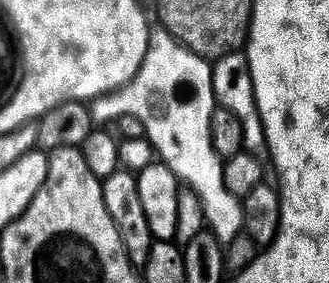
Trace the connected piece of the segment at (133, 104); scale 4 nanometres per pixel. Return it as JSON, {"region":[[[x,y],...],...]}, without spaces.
{"region":[[[154,27],[150,31],[148,55],[144,55],[144,63],[140,67],[140,71],[123,89],[97,98],[93,102],[92,112],[95,122],[98,123],[110,120],[113,122],[124,115],[132,115],[136,119],[140,119],[140,123],[144,123],[146,128],[145,138],[153,145],[161,164],[167,165],[178,176],[179,182],[186,184],[187,181],[194,188],[195,195],[202,200],[202,213],[206,216],[207,223],[215,225],[215,227],[210,227],[216,230],[217,236],[223,242],[231,243],[243,232],[244,218],[242,201],[225,189],[223,158],[218,157],[212,147],[210,124],[216,108],[214,88],[212,87],[213,74],[211,62],[206,58],[196,55],[191,49],[185,49],[167,29]]]}

